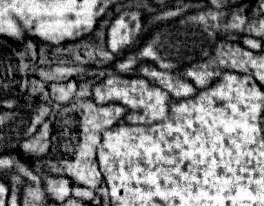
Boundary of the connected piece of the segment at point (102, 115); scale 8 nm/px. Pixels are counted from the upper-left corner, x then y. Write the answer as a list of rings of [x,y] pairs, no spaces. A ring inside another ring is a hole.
[[[73,100],[71,104],[63,106],[57,112],[55,124],[53,124],[53,138],[51,138],[53,142],[51,156],[57,164],[63,166],[63,170],[75,184],[89,190],[97,190],[101,186],[103,176],[99,172],[95,150],[101,144],[101,136],[105,128],[113,128],[115,124],[119,124],[125,114],[127,114],[125,106],[119,106],[119,104],[97,106],[93,100]]]

